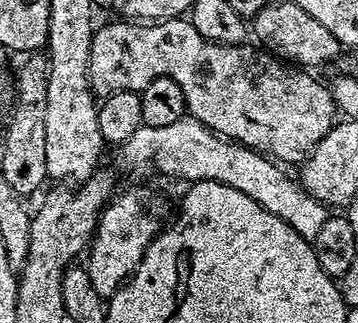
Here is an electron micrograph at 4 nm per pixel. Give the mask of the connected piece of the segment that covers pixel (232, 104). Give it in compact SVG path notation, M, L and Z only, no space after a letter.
M188 19L133 23L131 20L112 21L95 30L90 49L92 91L101 98L109 97L123 89L142 91L156 77L169 77L182 87L186 95L188 113L221 137L247 145L249 149L267 155L280 163L297 161L303 163L311 156L316 145L332 130L338 117L332 90L327 84L315 81L311 72L300 67L289 67L284 61L268 51L255 49L251 43L220 45L203 38Z

